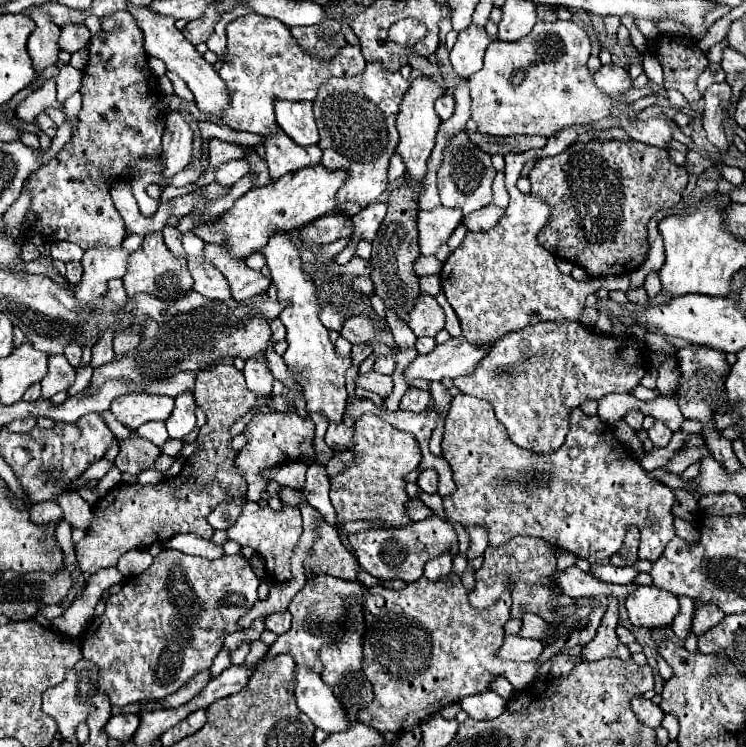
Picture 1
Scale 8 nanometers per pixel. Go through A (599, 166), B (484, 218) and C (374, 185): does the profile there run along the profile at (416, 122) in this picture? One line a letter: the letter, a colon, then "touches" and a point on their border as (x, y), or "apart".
A: apart
B: apart
C: touches (396, 117)

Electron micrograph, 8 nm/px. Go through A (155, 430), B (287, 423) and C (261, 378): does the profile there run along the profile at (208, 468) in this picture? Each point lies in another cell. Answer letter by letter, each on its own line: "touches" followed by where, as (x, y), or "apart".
A: apart
B: touches (242, 474)
C: touches (248, 388)

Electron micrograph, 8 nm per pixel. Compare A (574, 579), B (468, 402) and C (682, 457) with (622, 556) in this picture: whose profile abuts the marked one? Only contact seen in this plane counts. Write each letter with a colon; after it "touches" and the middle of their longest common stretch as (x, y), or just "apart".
A: apart
B: touches (624, 539)
C: apart

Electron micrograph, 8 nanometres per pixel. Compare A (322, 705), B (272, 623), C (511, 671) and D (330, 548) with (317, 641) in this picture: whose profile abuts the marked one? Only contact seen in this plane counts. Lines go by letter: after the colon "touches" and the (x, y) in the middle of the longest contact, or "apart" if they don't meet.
A: touches (309, 667)
B: touches (291, 623)
C: touches (363, 600)
D: touches (333, 576)

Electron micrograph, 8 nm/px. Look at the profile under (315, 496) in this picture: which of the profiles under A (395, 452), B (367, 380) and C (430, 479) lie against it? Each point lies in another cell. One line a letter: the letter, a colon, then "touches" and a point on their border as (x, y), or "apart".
A: touches (332, 503)
B: apart
C: apart

